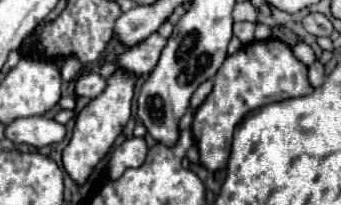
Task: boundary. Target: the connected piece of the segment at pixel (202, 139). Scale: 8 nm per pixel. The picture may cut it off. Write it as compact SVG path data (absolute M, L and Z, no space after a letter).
M277 39L251 41L235 55L229 55L215 75L215 87L203 105L195 111L193 137L199 147L199 163L209 171L223 171L231 153L235 125L253 109L267 103L309 95L313 87L307 81L307 67L295 59L291 47Z

